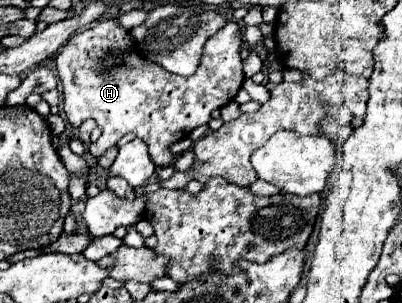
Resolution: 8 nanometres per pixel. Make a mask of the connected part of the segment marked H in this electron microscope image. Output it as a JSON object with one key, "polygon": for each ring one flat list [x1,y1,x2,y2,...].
{"polygon":[[117,18,99,20,93,28,73,34,55,58,57,76,63,84,67,122,73,128,87,118,99,124,103,136,89,146,95,158,103,156,117,140,133,132,149,146,149,156,155,166,169,166,175,162,171,146,189,136,193,128,207,124,215,108,223,108,237,96,245,78,243,60,239,56,241,44,239,26,227,22,221,32,207,40,197,72,189,78,173,76,137,52,135,40]]}

